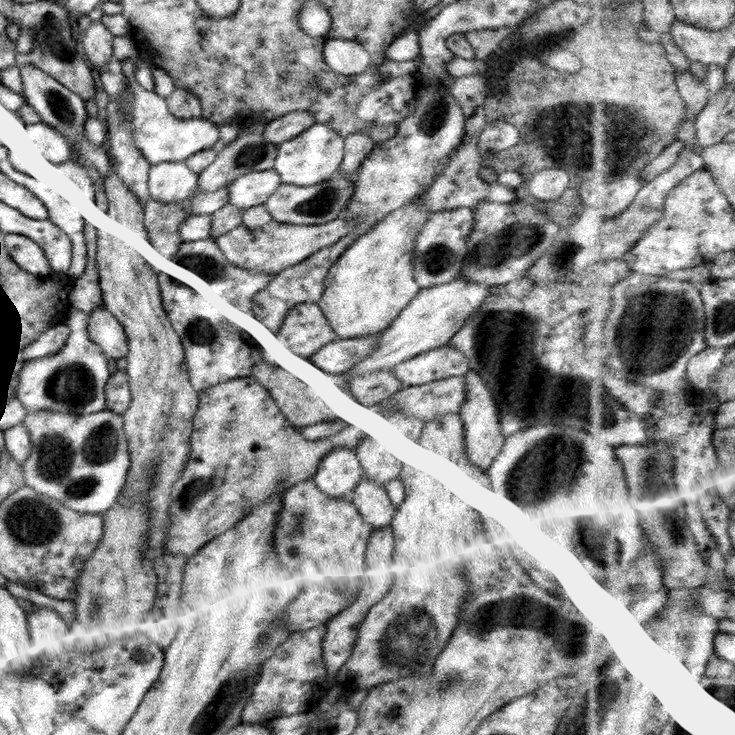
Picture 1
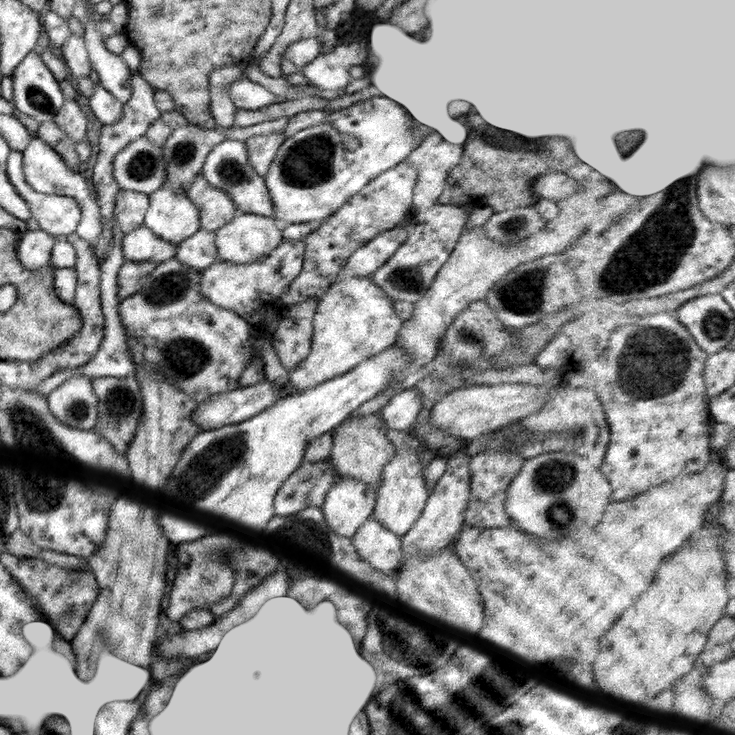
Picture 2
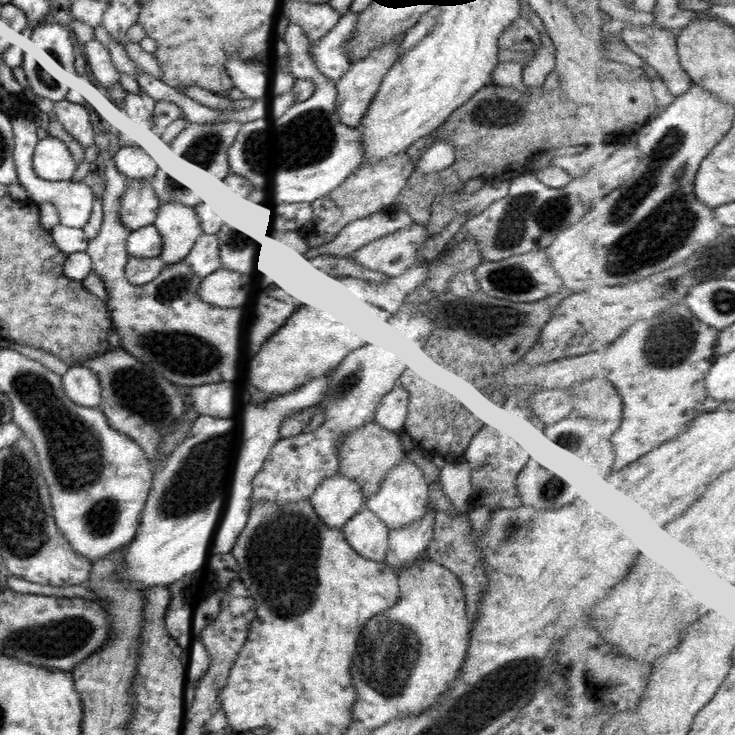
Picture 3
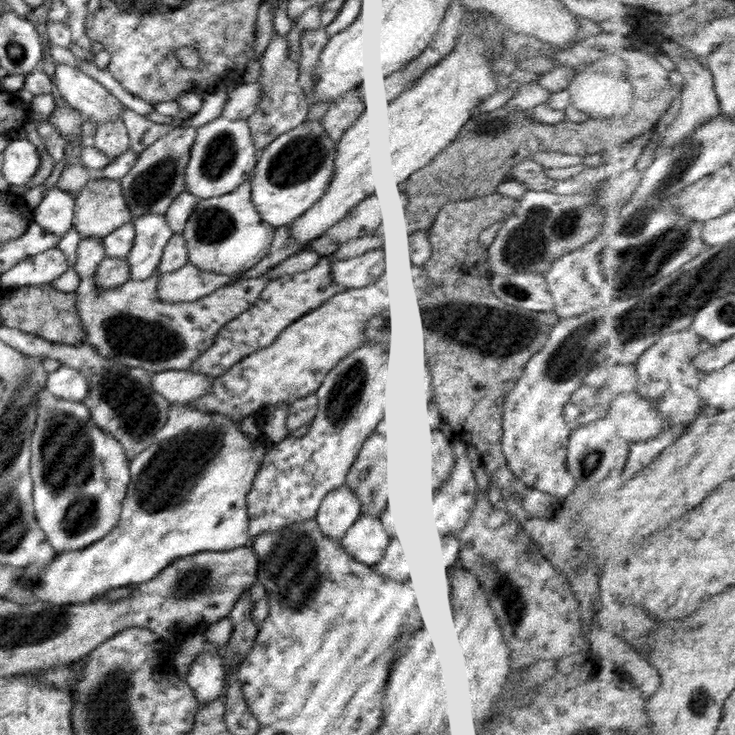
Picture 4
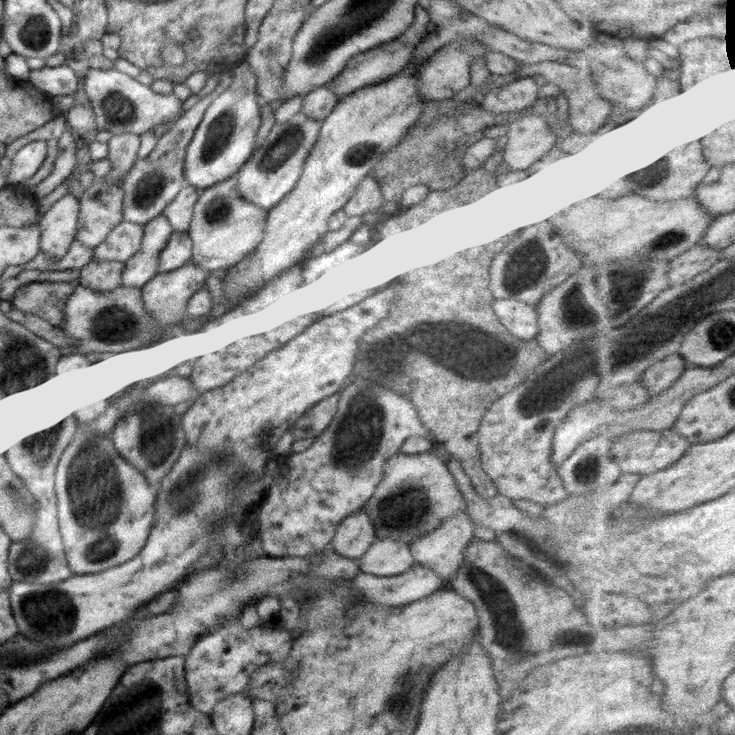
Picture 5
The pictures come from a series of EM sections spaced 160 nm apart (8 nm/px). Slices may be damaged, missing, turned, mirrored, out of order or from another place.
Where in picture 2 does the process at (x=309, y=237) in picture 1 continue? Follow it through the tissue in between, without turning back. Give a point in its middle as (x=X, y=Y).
(x=249, y=289)

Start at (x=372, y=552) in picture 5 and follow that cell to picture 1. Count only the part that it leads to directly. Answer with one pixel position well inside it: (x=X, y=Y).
(x=368, y=498)

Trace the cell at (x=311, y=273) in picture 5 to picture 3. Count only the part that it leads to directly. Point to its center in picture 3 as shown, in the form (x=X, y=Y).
(x=391, y=255)

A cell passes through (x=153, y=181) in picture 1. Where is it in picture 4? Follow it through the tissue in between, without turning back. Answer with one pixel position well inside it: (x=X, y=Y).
(x=152, y=232)

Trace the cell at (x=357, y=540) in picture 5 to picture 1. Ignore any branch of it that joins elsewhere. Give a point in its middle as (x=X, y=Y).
(x=336, y=475)

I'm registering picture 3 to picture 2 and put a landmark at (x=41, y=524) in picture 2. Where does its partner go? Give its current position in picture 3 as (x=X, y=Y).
(x=30, y=562)

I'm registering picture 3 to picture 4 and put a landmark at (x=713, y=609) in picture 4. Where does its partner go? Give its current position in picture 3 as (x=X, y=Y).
(x=687, y=622)

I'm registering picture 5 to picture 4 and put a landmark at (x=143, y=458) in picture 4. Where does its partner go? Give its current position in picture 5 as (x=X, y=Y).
(x=165, y=473)

